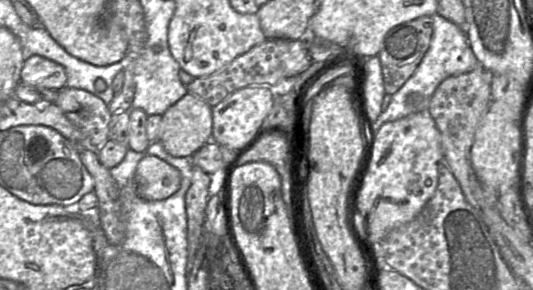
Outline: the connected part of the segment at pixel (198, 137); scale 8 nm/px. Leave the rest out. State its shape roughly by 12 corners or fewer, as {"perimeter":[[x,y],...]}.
{"perimeter":[[187,93],[162,115],[160,141],[191,157],[212,140],[212,107]]}

